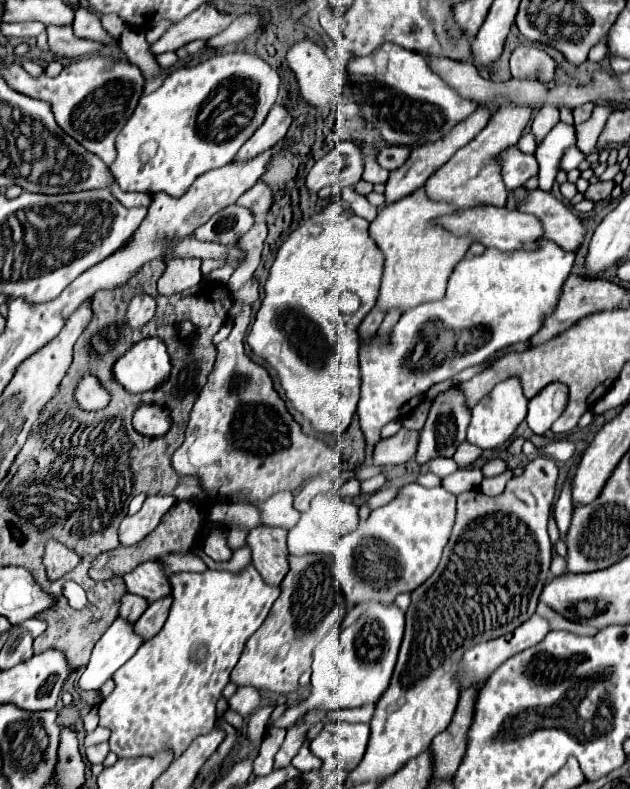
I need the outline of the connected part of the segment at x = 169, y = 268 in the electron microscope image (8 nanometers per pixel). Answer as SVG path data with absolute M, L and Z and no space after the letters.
M172 261L166 265L164 275L157 282L157 291L160 295L176 295L182 293L202 281L200 261Z

